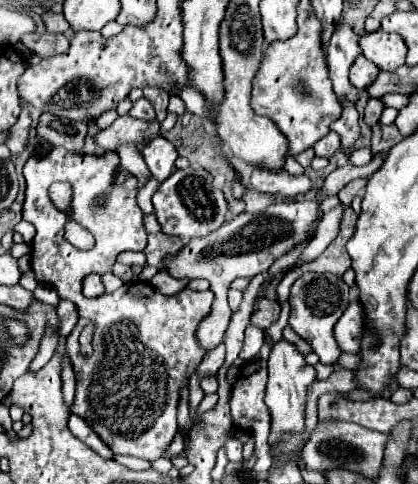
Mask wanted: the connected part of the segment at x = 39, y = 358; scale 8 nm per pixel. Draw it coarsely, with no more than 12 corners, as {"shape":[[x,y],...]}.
{"shape":[[53,326],[45,330],[39,354],[29,370],[41,370],[51,360],[57,340]]}

